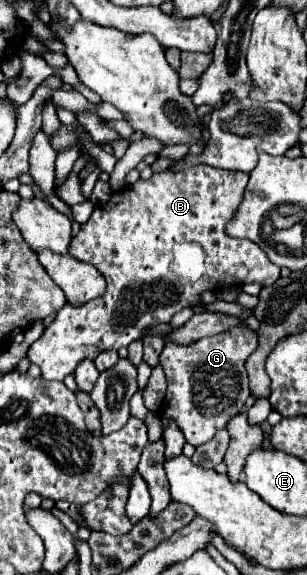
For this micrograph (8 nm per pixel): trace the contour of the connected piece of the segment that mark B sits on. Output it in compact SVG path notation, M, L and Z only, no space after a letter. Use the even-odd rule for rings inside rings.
M194 165L176 173L154 173L148 181L138 179L136 183L126 185L122 191L112 193L106 203L96 205L88 223L84 223L78 235L72 239L70 255L82 263L94 265L106 279L106 291L98 299L92 299L80 307L66 303L58 311L56 319L46 327L42 337L28 349L28 359L42 369L42 377L64 381L66 375L72 375L76 371L80 361L94 361L96 355L100 355L102 351L118 351L120 347L128 347L132 341L142 339L146 329L168 323L172 315L176 315L184 307L198 305L204 291L216 291L224 285L240 287L254 281L260 285L272 285L280 277L280 267L270 263L270 259L256 243L232 239L224 233L224 223L234 217L246 183L248 173ZM182 243L198 243L206 255L206 271L194 283L176 273L176 247Z

